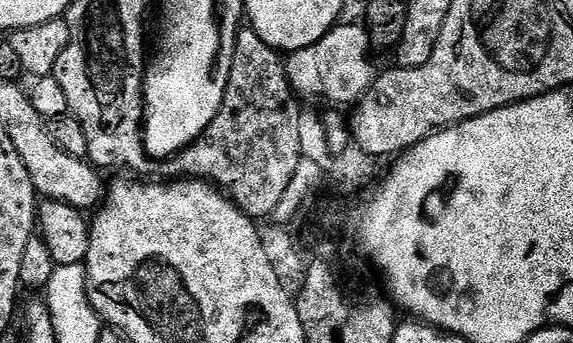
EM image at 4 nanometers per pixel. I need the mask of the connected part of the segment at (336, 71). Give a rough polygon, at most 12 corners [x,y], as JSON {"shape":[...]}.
{"shape":[[337,24],[290,51],[300,99],[350,107],[375,83],[366,29]]}

